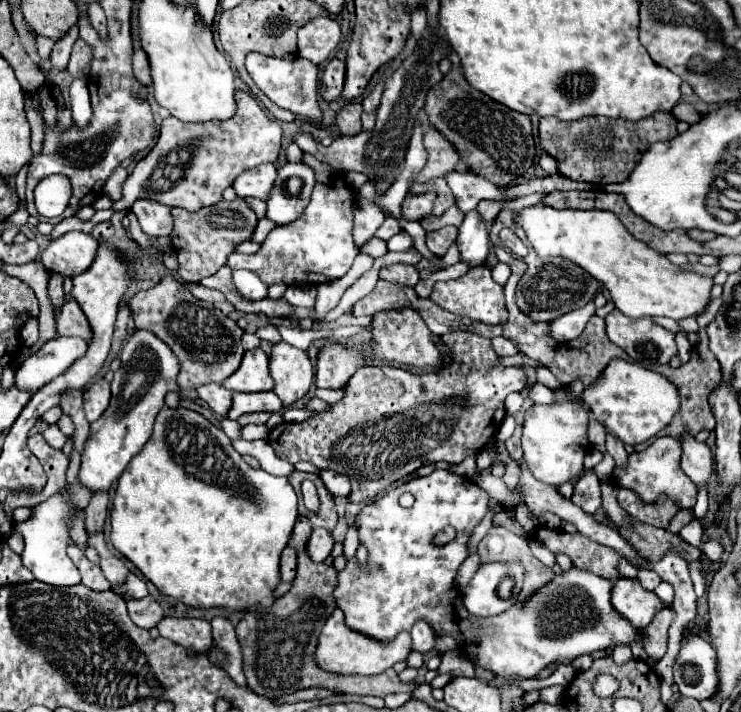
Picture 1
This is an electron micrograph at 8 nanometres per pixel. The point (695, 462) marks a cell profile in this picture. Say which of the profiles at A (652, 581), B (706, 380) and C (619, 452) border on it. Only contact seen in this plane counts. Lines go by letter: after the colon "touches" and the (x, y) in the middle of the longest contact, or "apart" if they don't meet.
A: apart
B: touches (687, 433)
C: apart

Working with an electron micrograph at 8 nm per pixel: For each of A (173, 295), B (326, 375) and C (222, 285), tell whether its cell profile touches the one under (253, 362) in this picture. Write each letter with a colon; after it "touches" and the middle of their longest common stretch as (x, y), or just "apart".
A: touches (236, 369)
B: apart
C: apart

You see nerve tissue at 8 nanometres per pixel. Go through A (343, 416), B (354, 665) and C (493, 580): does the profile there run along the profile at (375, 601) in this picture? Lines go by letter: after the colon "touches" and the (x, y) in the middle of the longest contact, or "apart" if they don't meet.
A: touches (384, 493)
B: touches (366, 634)
C: touches (481, 617)

